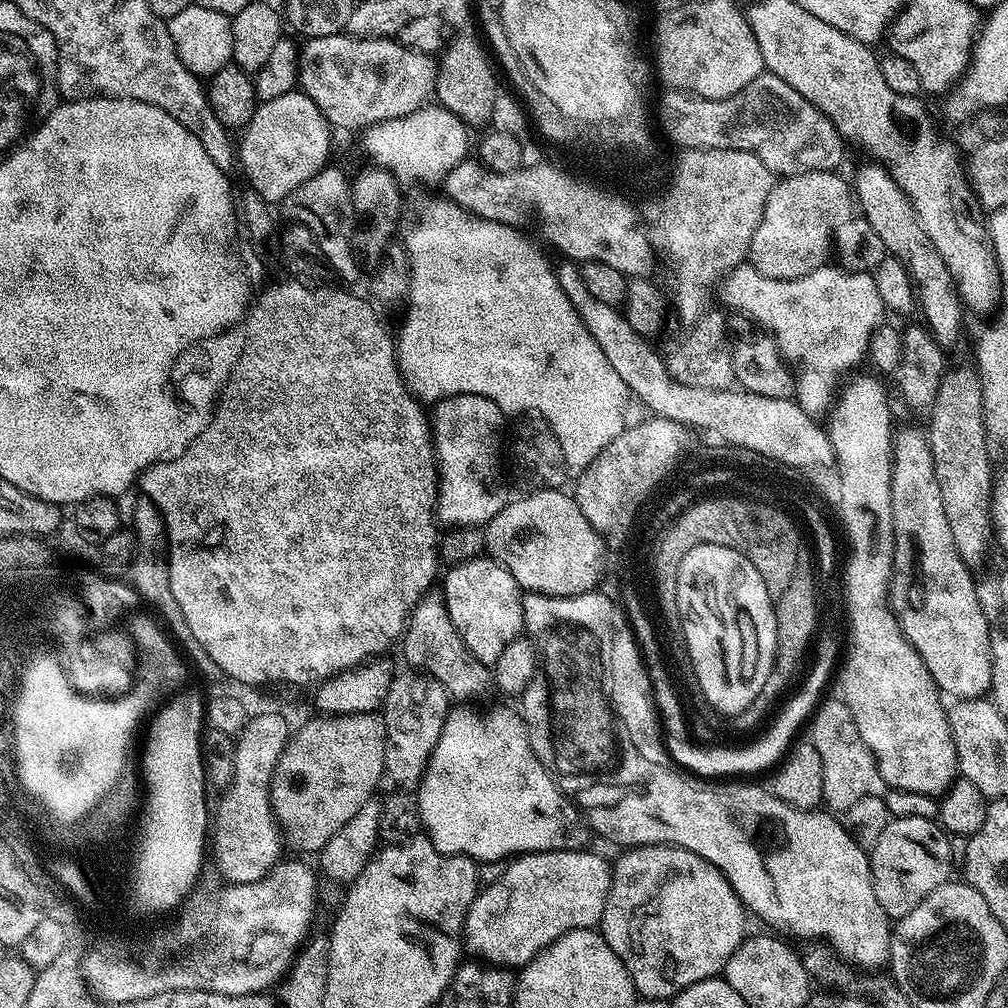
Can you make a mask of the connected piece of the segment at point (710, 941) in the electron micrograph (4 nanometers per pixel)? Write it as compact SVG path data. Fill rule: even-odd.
M678 855L616 856L610 860L612 881L604 899L598 931L610 950L614 950L626 966L637 993L646 1000L671 1001L682 990L703 980L719 977L730 956L746 937L744 927L749 917L736 893L710 894L710 878L719 879L721 869L704 857Z

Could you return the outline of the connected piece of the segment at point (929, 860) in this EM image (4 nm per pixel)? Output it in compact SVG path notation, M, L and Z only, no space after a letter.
M901 816L889 819L886 830L882 830L878 842L870 850L872 885L878 898L878 906L882 906L882 910L889 918L910 914L910 910L914 910L918 902L922 902L934 890L938 890L938 886L949 883L947 860L950 860L950 840L944 828L936 820Z

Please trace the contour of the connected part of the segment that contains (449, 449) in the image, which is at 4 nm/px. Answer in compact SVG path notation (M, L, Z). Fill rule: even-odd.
M448 396L444 400L435 401L433 412L430 412L430 427L432 429L432 447L436 450L436 467L438 469L438 491L436 493L436 515L439 523L453 528L470 528L473 526L483 526L494 518L494 514L498 514L498 510L502 510L504 505L510 499L508 488L504 485L504 472L500 469L500 435L504 432L504 420L506 413L498 407L494 402L490 402L490 398L479 396Z

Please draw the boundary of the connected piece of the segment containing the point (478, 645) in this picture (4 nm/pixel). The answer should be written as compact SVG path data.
M484 554L474 560L453 564L447 571L442 576L442 599L450 614L450 622L454 622L454 630L458 630L462 642L466 642L470 654L474 654L478 662L489 666L496 664L502 650L506 650L510 642L521 639L525 631L522 610L525 593L520 583L510 570Z

